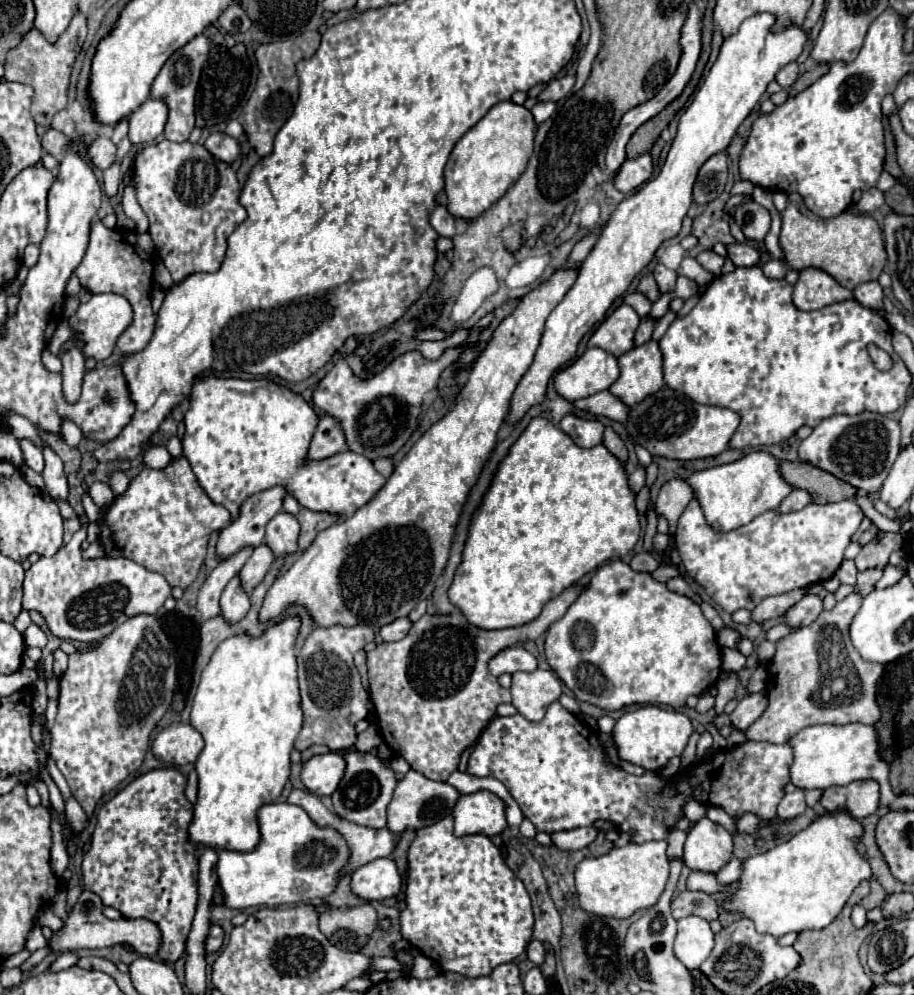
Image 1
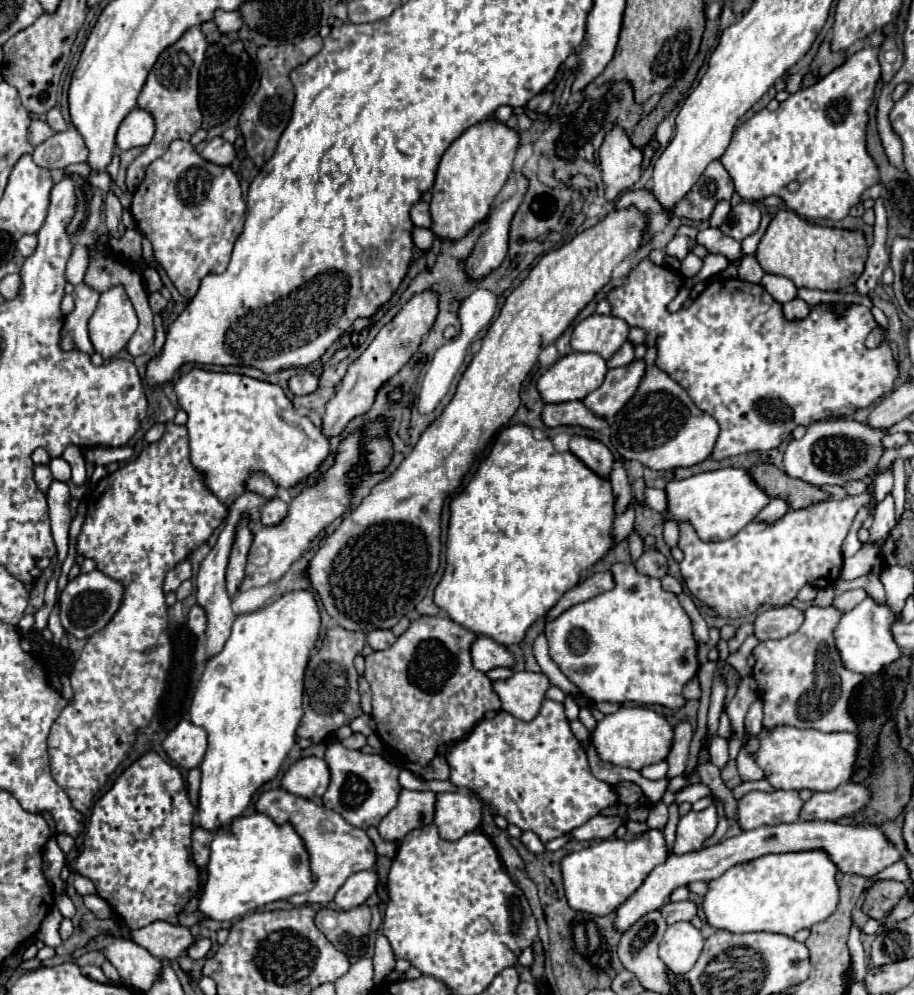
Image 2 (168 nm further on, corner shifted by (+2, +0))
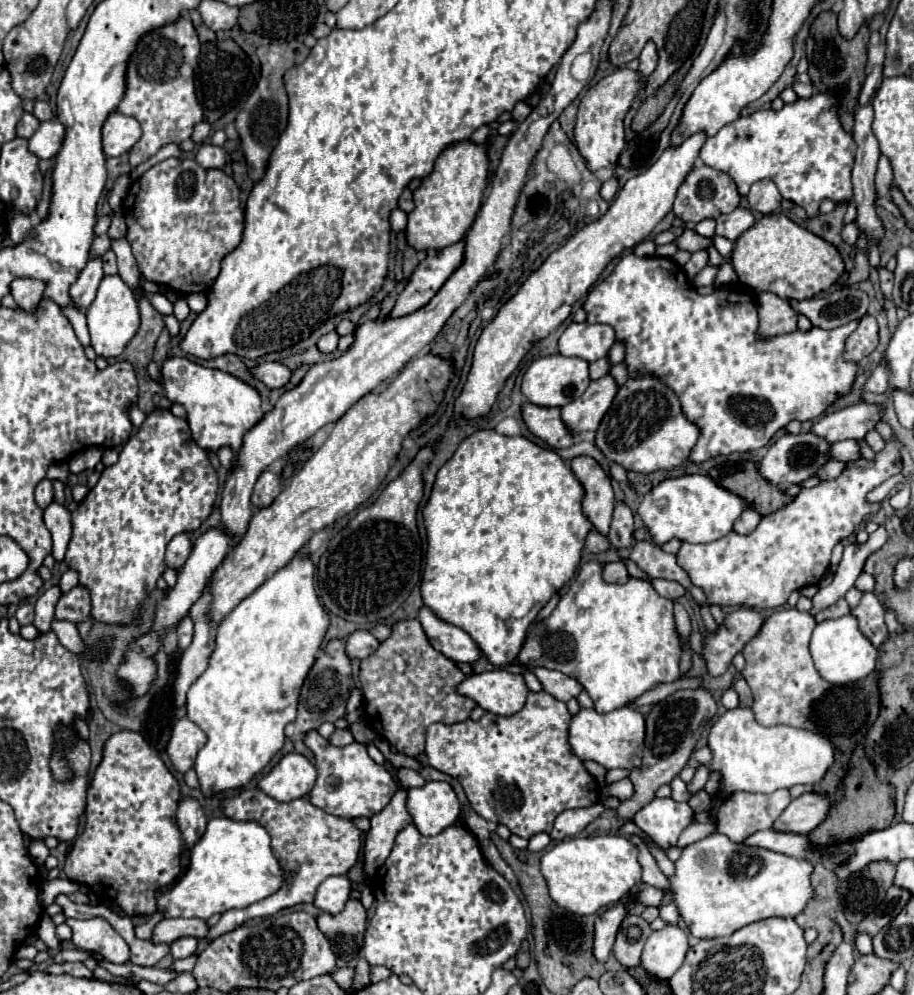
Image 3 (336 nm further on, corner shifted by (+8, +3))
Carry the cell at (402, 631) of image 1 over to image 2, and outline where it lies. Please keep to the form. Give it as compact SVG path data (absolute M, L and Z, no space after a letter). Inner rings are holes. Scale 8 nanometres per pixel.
M376 629L368 635L368 645L378 651L378 649L388 649L396 641L396 635L392 635L390 629Z

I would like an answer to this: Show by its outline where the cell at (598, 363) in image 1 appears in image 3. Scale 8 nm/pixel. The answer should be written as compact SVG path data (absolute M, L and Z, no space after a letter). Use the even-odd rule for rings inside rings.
M546 356L546 358L538 358L530 364L530 368L526 370L524 378L522 378L522 394L526 396L526 400L530 404L536 406L546 406L546 408L562 408L566 404L570 404L570 400L576 400L578 396L582 396L582 392L588 388L590 378L588 378L588 362L580 360L580 358L568 358L568 356Z

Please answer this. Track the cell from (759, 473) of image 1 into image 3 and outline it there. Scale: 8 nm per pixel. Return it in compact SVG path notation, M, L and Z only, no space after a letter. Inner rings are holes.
M704 474L668 478L654 486L642 500L638 514L644 520L650 538L662 546L672 538L690 544L706 544L726 536L732 530L732 524L746 508L746 502L736 494L720 488L714 480Z

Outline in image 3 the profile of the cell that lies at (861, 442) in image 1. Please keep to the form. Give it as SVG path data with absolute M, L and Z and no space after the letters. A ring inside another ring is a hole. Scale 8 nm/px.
M810 432L784 434L768 448L766 456L758 464L758 472L770 484L798 484L798 482L802 482L806 478L816 476L818 468L828 462L828 448L830 448L828 442L824 442L822 438L818 438L818 436L810 434Z

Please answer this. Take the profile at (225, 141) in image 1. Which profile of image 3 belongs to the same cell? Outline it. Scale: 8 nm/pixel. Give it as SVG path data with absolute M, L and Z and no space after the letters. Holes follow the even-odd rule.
M202 144L196 152L196 160L202 164L202 168L222 168L226 162L226 152L214 144Z

